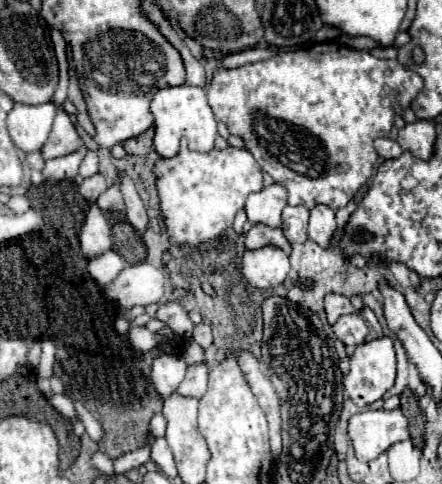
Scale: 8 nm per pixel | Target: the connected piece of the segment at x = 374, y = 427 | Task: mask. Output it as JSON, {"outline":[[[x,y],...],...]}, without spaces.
{"outline":[[[400,408],[358,412],[348,422],[348,436],[354,444],[356,458],[370,462],[386,452],[392,444],[408,440],[408,420]]]}

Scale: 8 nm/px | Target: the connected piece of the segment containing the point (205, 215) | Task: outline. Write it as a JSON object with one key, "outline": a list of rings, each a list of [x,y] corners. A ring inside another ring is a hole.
{"outline":[[[180,146],[180,154],[174,158],[162,158],[156,164],[154,174],[158,178],[160,208],[166,220],[168,236],[180,246],[198,246],[224,234],[224,230],[232,226],[236,212],[244,208],[248,194],[262,190],[262,170],[258,162],[252,154],[248,154],[248,150],[232,146],[212,150],[208,154]]]}

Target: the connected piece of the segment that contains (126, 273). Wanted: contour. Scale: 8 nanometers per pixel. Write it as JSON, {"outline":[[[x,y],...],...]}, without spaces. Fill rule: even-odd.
{"outline":[[[138,262],[126,266],[120,276],[104,286],[106,296],[116,300],[122,308],[148,306],[164,294],[164,274],[150,262]]]}

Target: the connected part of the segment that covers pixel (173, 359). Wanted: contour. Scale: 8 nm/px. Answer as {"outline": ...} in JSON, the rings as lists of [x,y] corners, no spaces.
{"outline":[[[162,354],[154,360],[152,382],[162,398],[168,398],[168,394],[178,390],[180,382],[184,380],[186,368],[188,368],[188,364],[184,362],[184,358],[174,356],[174,354]]]}

